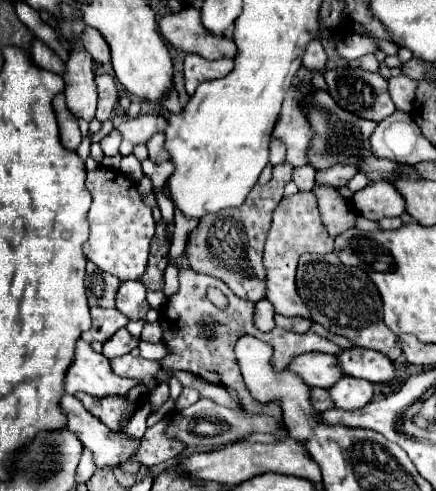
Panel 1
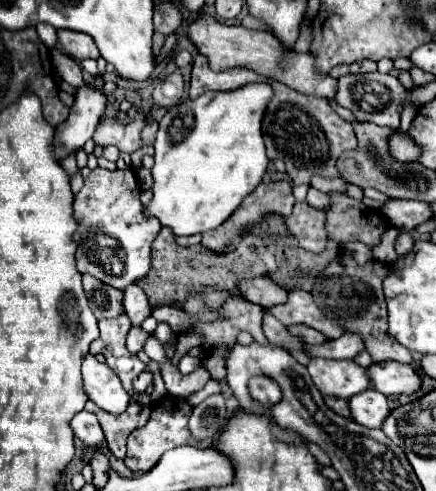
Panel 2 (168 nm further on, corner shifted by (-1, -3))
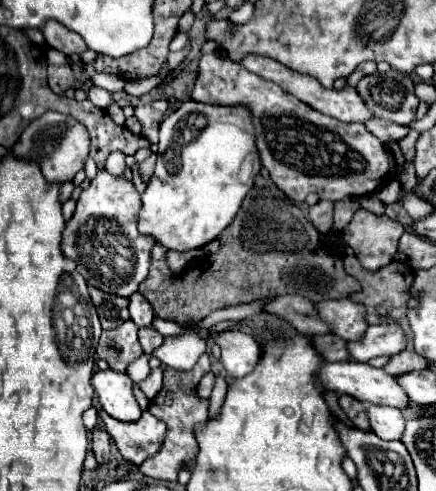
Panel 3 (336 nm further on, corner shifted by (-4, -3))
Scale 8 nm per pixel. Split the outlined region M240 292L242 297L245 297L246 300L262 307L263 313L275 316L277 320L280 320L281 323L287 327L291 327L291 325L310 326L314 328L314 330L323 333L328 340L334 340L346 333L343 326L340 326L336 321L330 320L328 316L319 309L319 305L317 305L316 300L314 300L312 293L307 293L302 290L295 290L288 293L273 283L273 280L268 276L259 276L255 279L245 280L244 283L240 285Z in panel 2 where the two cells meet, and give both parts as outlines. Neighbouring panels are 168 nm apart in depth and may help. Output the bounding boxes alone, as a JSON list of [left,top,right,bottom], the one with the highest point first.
[[240,276,288,309],[262,290,346,340]]

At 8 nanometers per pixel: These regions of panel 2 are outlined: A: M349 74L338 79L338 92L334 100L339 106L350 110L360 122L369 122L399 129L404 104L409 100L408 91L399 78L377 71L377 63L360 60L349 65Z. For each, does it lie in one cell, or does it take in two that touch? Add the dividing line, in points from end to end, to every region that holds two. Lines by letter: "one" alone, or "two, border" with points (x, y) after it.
A: two, border (376, 71), (362, 73), (349, 73)

